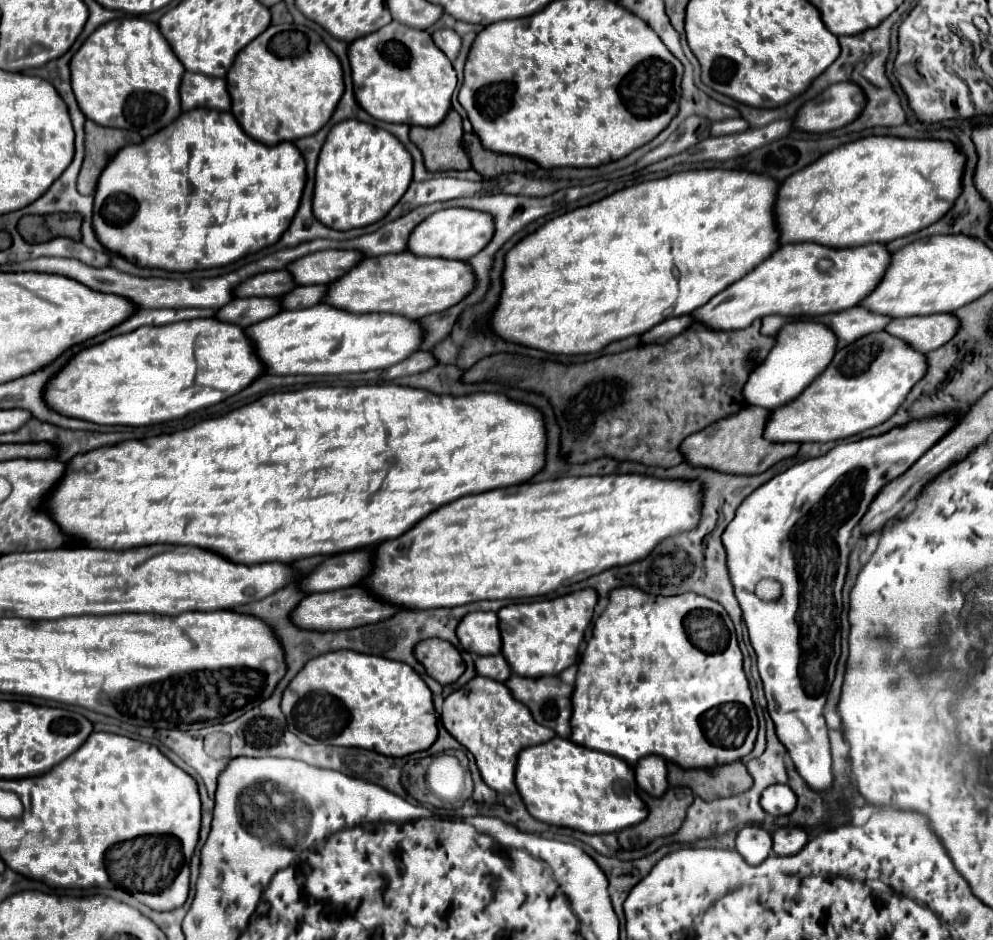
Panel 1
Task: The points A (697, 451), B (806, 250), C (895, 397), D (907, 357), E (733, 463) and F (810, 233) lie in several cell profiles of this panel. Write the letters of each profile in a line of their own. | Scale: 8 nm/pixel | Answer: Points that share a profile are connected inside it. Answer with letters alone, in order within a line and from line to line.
A E
B
C D
F

